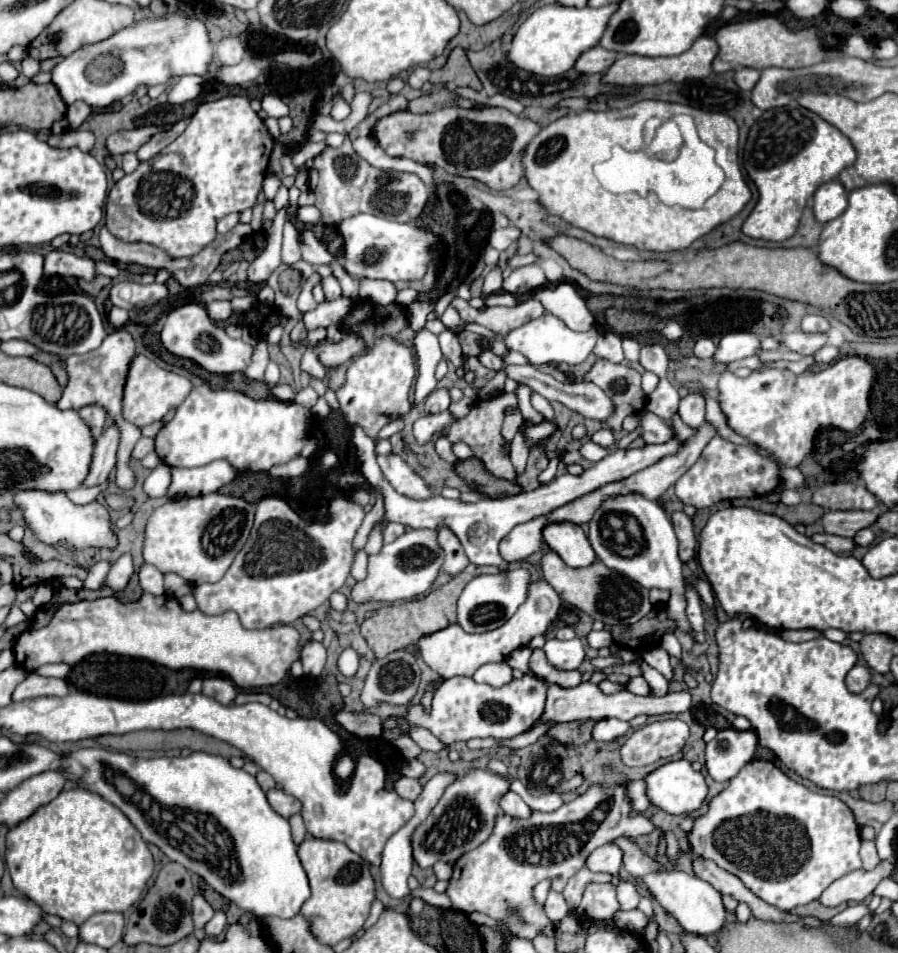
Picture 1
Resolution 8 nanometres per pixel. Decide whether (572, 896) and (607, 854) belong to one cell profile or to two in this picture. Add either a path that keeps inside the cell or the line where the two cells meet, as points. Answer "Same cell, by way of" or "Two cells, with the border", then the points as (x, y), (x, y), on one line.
Two cells, with the border (585, 866), (591, 872), (604, 872), (609, 873), (611, 876), (613, 876)

